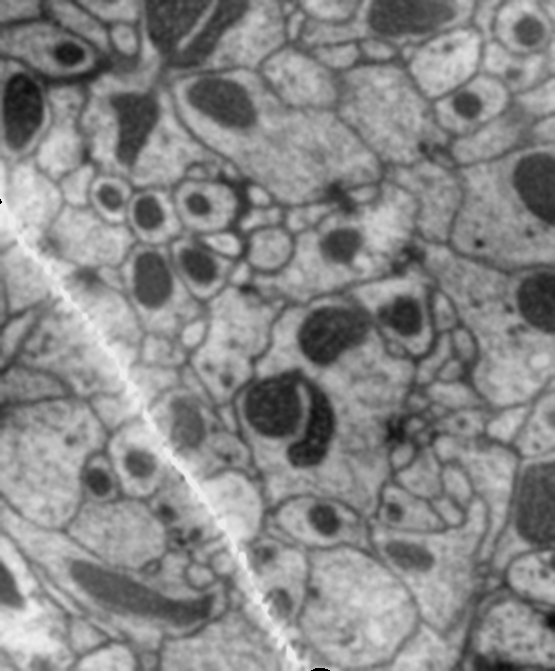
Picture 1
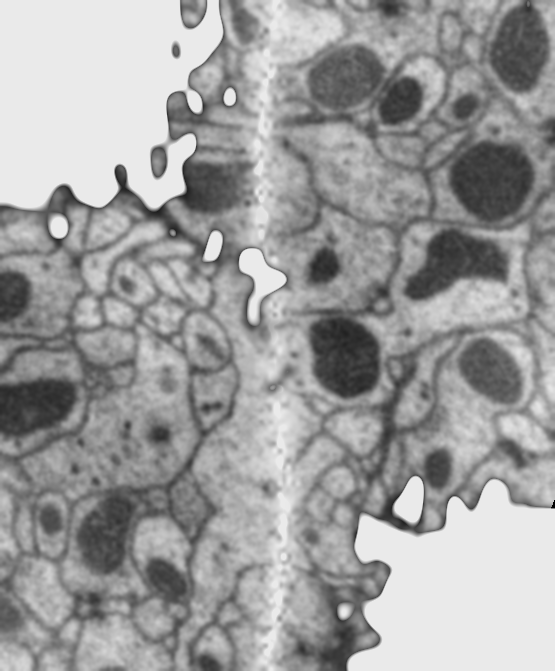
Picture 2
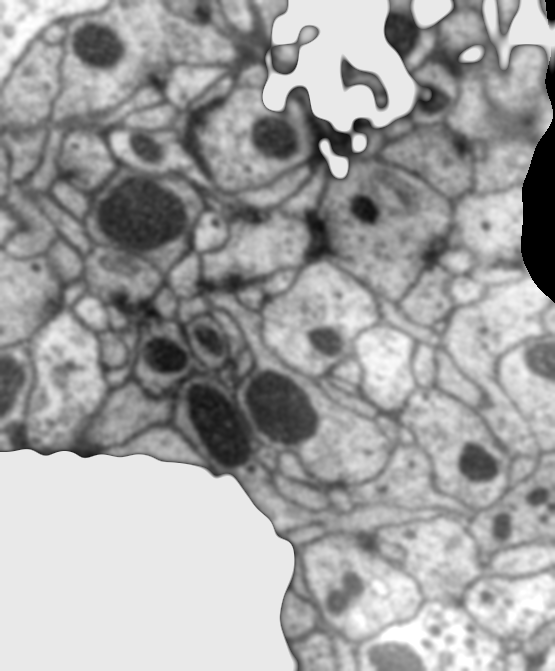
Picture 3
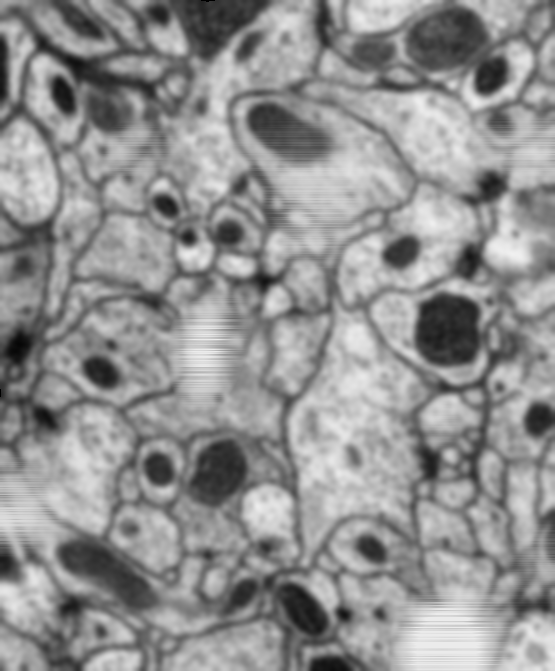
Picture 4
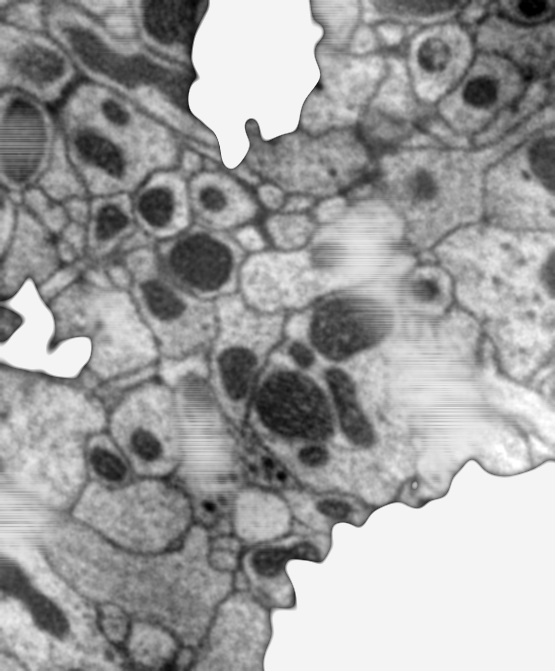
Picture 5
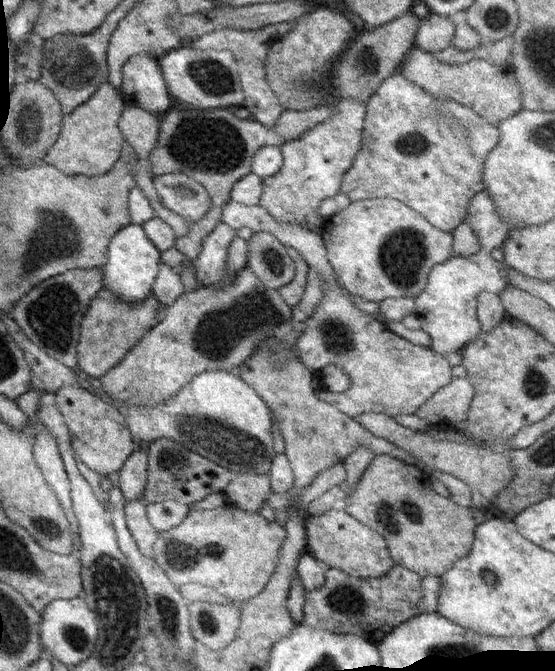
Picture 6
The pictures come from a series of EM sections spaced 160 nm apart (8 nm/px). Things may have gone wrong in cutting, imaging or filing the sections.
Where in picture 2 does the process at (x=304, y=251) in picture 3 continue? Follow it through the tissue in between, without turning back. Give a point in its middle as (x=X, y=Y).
(x=248, y=466)

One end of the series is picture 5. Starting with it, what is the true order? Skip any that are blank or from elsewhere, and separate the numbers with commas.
5, 1, 4, 2, 6, 3

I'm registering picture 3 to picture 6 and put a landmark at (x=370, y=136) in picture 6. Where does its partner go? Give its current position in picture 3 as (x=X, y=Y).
(x=314, y=208)

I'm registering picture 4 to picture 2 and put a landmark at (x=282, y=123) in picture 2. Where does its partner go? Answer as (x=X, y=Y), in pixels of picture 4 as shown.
(x=377, y=93)

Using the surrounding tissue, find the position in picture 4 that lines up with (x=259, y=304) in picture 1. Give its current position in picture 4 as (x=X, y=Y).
(x=304, y=326)

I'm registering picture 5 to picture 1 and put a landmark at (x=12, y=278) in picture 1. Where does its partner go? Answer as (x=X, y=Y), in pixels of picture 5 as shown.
(x=5, y=271)

